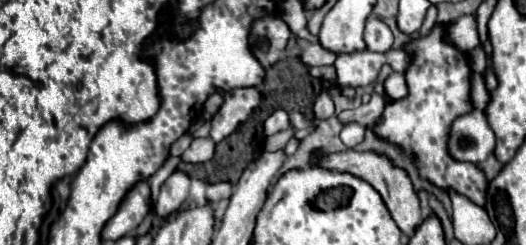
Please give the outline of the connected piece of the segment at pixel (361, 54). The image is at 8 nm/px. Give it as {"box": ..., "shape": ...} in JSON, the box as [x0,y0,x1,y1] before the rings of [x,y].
{"box":[336,51,390,87],"shape":[[[354,51],[342,53],[336,57],[336,73],[340,85],[350,87],[368,87],[376,81],[382,65],[390,63],[388,53],[372,53],[372,51]]]}

